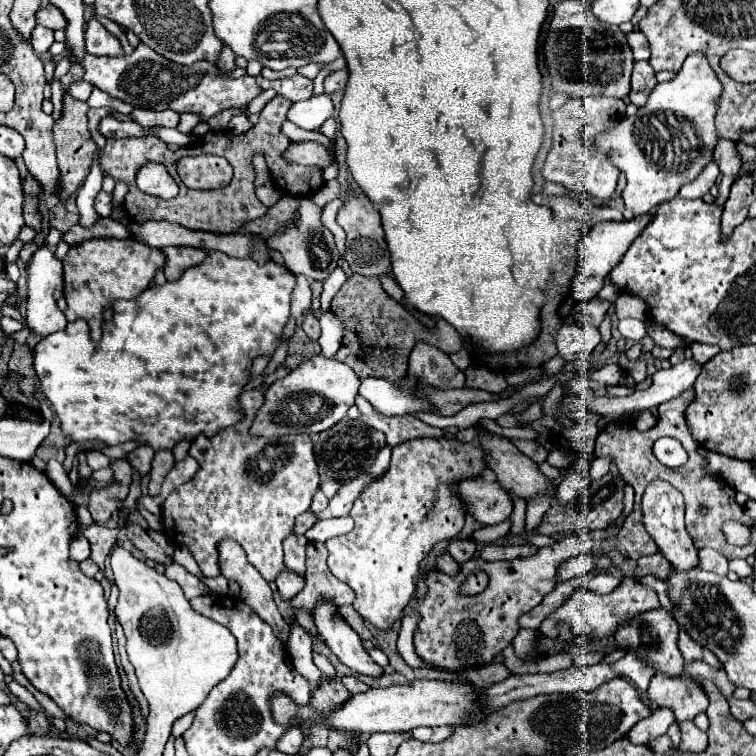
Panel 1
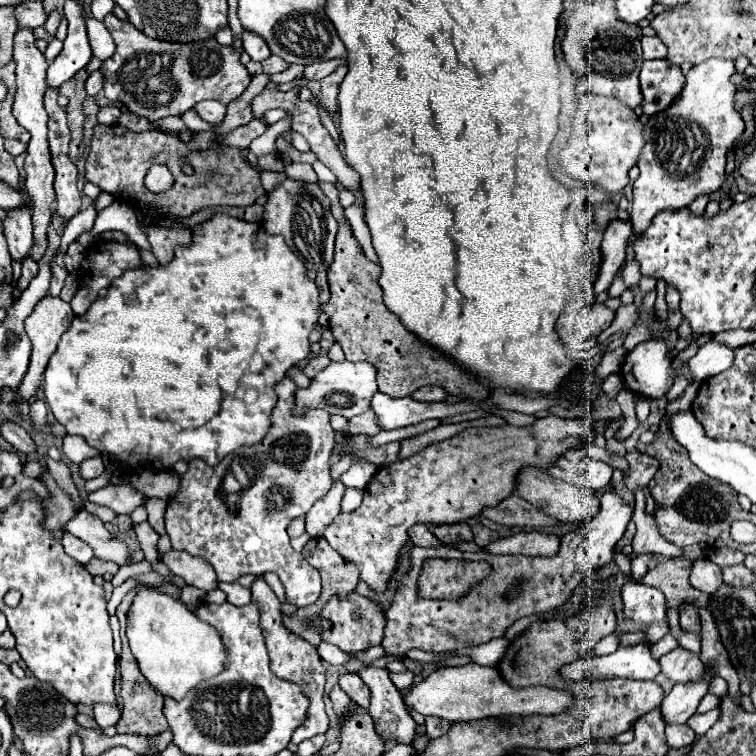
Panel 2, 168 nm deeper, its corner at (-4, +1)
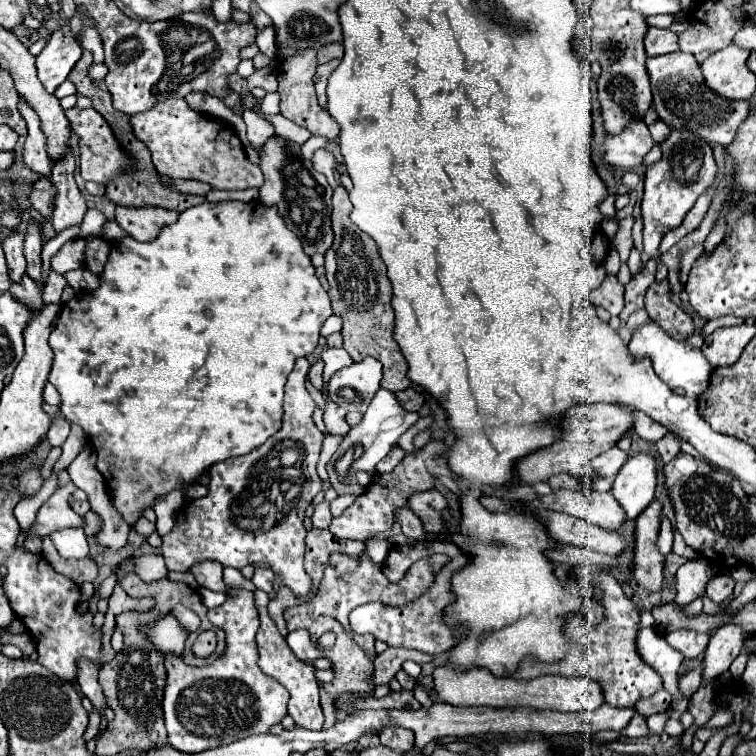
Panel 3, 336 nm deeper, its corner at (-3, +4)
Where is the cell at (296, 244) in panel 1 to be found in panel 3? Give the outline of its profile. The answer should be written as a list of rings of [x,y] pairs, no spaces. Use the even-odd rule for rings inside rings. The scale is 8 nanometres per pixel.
[[[271,137],[261,153],[261,171],[265,175],[265,183],[259,189],[259,201],[265,207],[277,207],[279,215],[285,219],[285,225],[297,233],[303,243],[303,251],[313,257],[317,253],[325,253],[333,243],[331,231],[331,193],[333,189],[327,185],[325,177],[317,173],[311,161],[303,159],[297,143],[287,141],[283,137]]]

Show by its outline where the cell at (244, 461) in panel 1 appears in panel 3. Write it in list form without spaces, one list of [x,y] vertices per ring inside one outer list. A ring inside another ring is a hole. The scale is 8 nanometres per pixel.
[[[299,357],[285,385],[283,427],[259,445],[259,449],[215,463],[209,469],[211,481],[207,495],[183,505],[173,529],[163,535],[161,555],[165,557],[169,571],[187,571],[193,563],[203,559],[213,559],[223,567],[233,569],[243,569],[245,565],[269,565],[275,573],[275,591],[289,587],[295,597],[307,597],[311,593],[311,575],[303,567],[303,517],[313,497],[323,491],[323,481],[315,467],[325,435],[313,423],[317,403],[305,389],[307,373],[309,361]]]

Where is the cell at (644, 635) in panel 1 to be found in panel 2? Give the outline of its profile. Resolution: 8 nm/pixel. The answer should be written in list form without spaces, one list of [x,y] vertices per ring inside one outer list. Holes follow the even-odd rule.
[[[626,582],[622,588],[626,618],[634,622],[658,622],[666,618],[666,598],[658,588]]]

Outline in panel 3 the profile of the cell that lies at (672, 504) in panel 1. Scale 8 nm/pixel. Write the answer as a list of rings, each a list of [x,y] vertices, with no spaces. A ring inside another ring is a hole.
[[[713,575],[707,583],[707,597],[715,603],[721,603],[723,599],[727,599],[731,595],[735,587],[735,581],[729,575]]]

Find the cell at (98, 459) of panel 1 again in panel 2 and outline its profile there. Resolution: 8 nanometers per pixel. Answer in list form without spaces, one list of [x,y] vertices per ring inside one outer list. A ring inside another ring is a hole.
[[[94,456],[94,458],[88,458],[80,464],[80,476],[84,480],[90,480],[90,478],[96,478],[100,476],[104,470],[104,462],[102,462],[102,456]]]

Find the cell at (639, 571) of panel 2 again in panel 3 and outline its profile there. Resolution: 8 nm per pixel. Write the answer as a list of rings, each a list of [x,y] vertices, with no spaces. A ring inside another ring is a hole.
[[[661,517],[661,527],[657,533],[657,549],[659,553],[667,555],[673,545],[673,531],[671,531],[671,521],[667,517]]]

